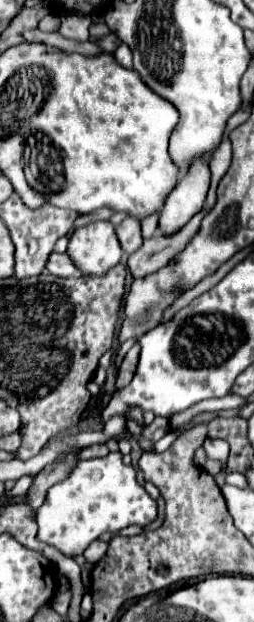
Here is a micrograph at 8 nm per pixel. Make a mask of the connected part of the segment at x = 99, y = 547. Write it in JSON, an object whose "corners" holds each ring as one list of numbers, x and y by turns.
{"corners":[[93,541,89,547,87,547,87,551,83,553,83,557,91,563,91,565,95,565,103,555,105,555,105,551,107,551,107,541]]}

